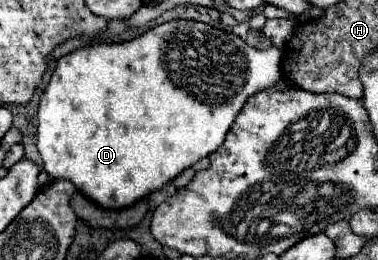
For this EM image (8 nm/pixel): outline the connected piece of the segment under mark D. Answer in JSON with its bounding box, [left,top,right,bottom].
[37,19,283,209]

